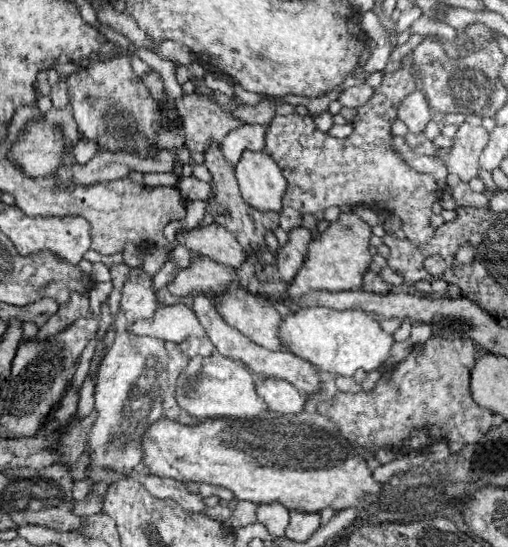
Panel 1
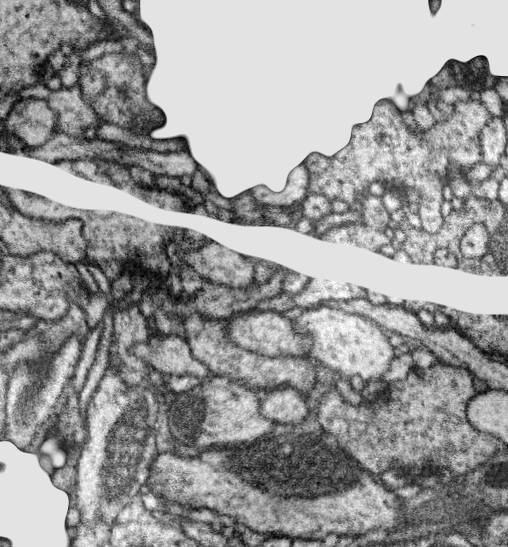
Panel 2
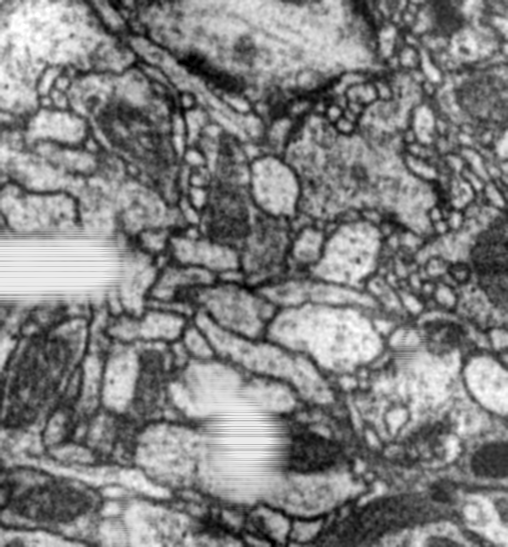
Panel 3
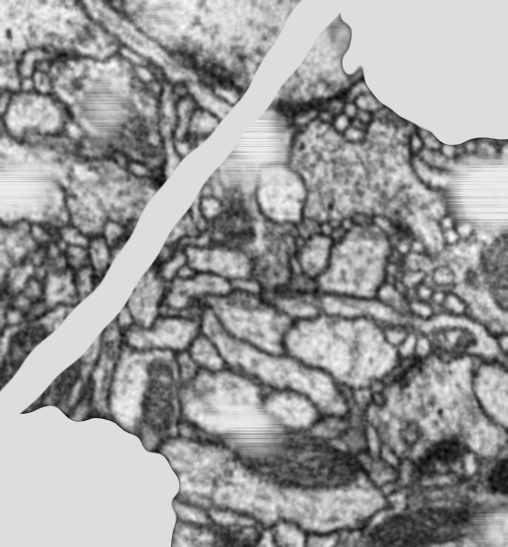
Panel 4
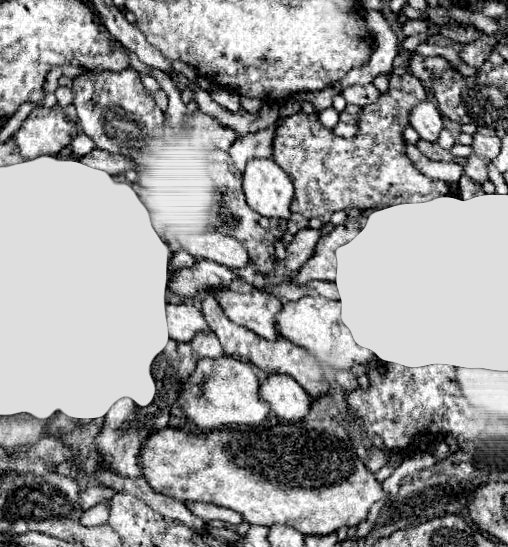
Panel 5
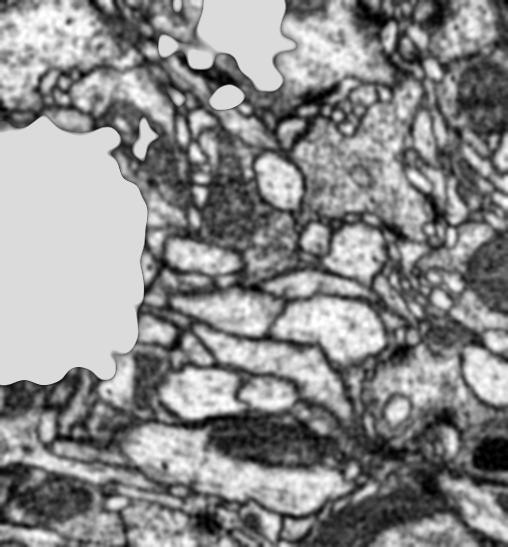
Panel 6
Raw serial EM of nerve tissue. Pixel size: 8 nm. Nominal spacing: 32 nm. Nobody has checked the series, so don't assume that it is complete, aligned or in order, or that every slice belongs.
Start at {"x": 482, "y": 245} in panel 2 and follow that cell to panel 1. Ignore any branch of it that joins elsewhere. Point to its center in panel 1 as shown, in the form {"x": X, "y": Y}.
{"x": 464, "y": 256}

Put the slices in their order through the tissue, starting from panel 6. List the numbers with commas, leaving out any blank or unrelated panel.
6, 3, 4, 5, 1, 2

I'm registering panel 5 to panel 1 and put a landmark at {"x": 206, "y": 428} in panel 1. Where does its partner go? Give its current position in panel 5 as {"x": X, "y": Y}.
{"x": 213, "y": 441}

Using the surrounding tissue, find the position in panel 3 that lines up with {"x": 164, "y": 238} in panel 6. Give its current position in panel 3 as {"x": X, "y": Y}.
{"x": 163, "y": 238}

